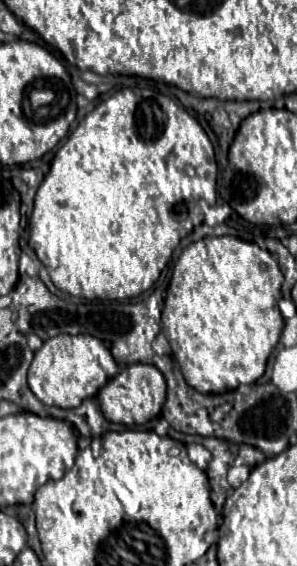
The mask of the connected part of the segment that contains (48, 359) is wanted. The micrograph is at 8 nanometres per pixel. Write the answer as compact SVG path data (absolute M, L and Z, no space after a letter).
M57 335L43 343L35 353L29 367L29 389L43 405L55 405L61 409L79 407L85 397L93 397L105 383L117 375L117 363L105 343L93 335Z

